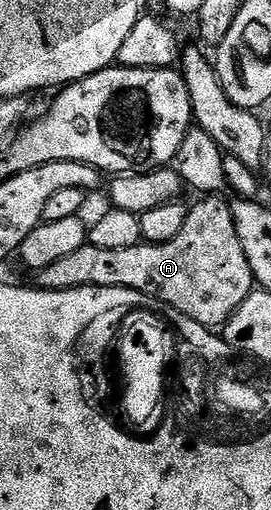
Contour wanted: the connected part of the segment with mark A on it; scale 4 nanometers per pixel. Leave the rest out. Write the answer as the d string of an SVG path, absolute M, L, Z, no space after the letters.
M220 196L201 197L201 202L189 209L186 224L182 224L182 232L178 232L174 240L121 249L94 248L86 244L70 252L70 256L62 256L62 260L54 260L54 264L39 270L35 275L35 285L42 290L73 290L87 286L137 290L190 316L190 320L198 320L198 324L209 328L223 327L254 293L254 279L250 260L246 260L246 252L242 248L242 240L238 240L238 228L234 228L231 205L222 199Z

